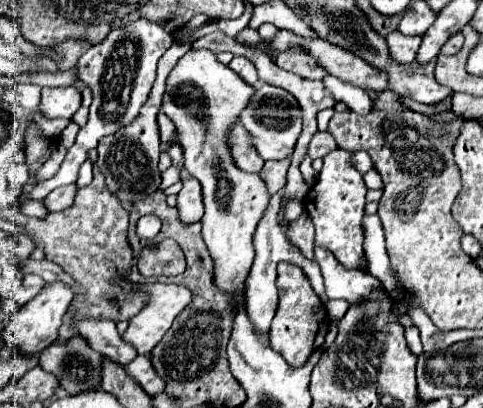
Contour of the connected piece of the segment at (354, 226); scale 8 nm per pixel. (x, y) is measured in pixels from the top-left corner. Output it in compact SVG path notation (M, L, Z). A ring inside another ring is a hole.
M334 149L332 153L324 155L322 161L324 165L316 185L310 189L308 199L304 199L304 205L316 227L316 245L330 249L346 269L358 269L360 259L364 257L362 217L366 205L366 187L362 175L352 165L352 151Z

